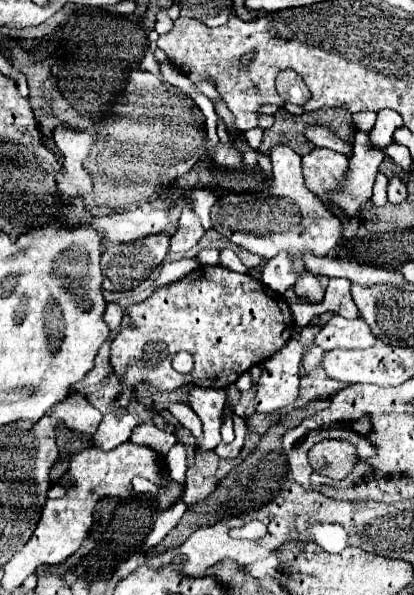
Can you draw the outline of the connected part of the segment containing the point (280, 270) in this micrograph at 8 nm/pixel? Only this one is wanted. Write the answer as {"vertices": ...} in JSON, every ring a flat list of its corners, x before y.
{"vertices":[[282,251,278,253,274,259,270,259,262,271,262,283,276,291,276,293,284,293,290,285,294,285,298,279,298,273,292,269,292,263,288,261,288,253]]}

